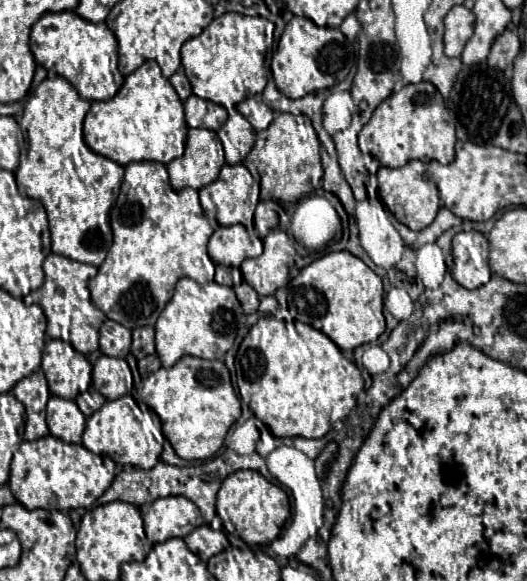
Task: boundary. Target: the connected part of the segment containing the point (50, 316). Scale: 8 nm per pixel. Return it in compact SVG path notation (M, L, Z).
M51 253L45 259L43 269L45 269L43 287L28 294L24 298L24 303L41 305L47 317L47 335L51 339L67 341L83 355L99 349L99 325L105 321L105 315L91 303L89 297L89 281L97 275L97 267Z

